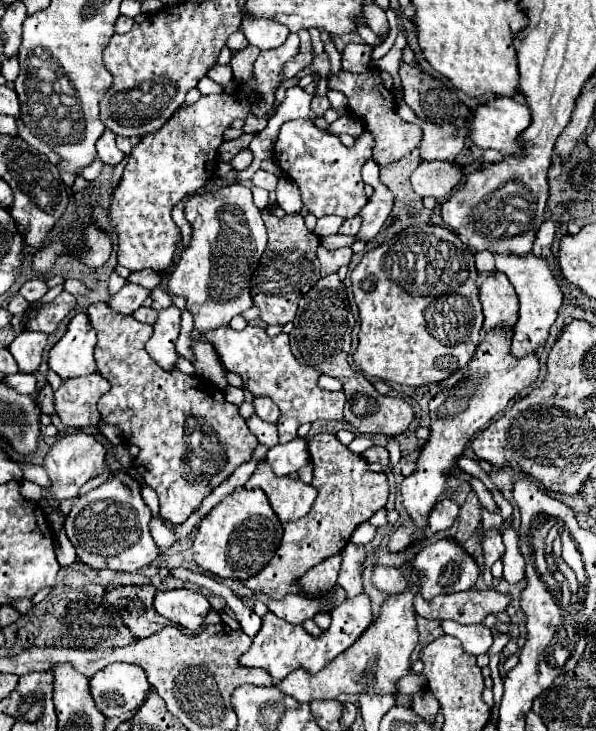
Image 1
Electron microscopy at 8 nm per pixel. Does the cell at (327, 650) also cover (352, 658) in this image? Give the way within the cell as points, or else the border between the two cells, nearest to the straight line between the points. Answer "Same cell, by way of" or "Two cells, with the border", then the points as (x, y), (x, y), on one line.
Two cells, with the border (313, 674), (322, 671), (326, 664), (333, 662), (334, 658), (337, 658), (344, 650), (353, 646), (362, 633)

